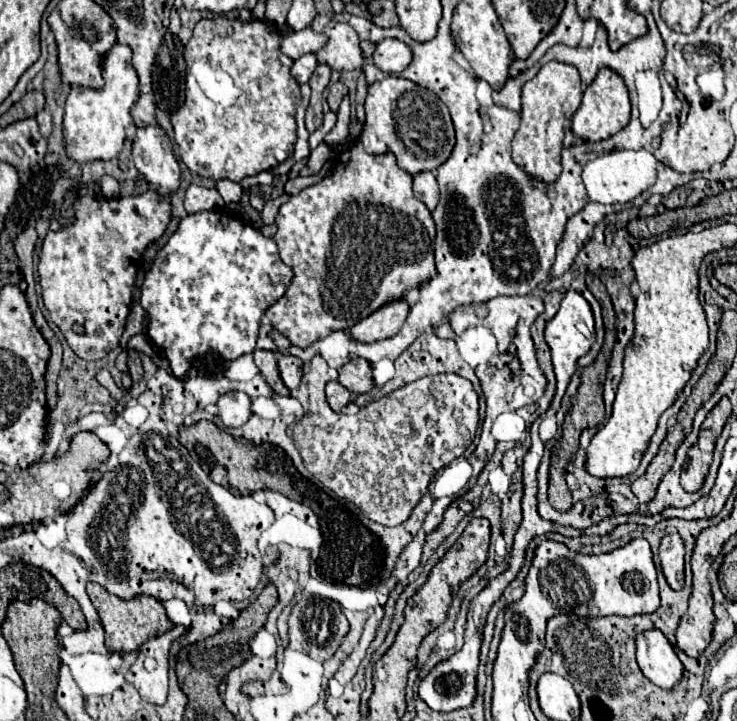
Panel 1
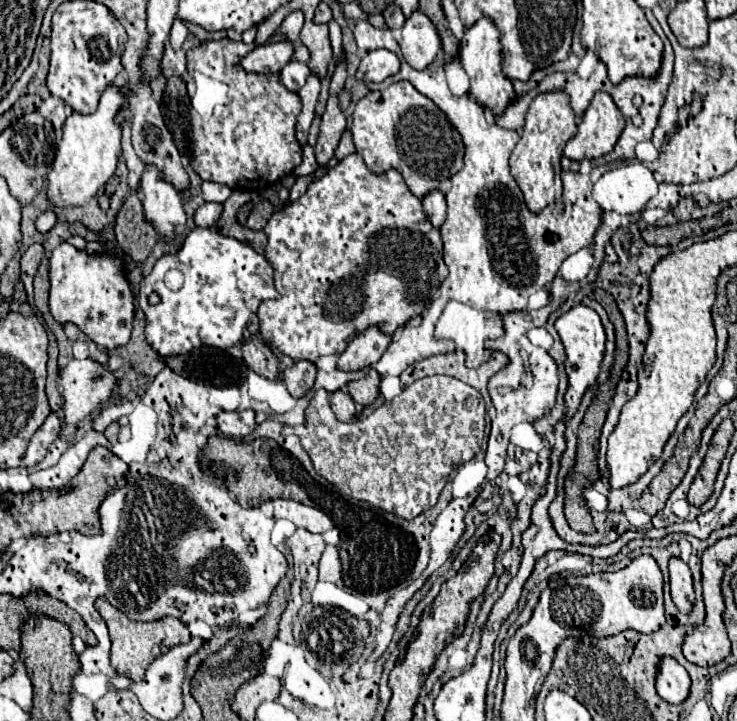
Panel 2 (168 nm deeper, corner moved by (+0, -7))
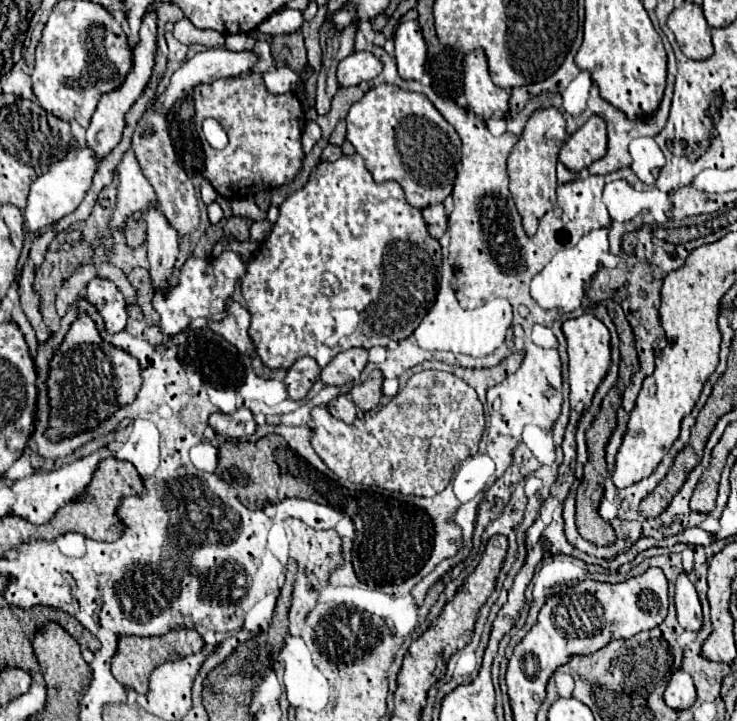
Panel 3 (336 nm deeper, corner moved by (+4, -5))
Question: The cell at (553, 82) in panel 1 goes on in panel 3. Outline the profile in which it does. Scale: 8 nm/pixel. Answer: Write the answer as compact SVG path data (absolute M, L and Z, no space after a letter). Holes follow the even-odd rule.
M540 107L528 119L518 143L508 155L508 175L510 193L514 197L516 209L522 215L522 223L528 235L538 227L540 217L550 211L556 203L556 165L558 153L566 139L566 119L556 107Z

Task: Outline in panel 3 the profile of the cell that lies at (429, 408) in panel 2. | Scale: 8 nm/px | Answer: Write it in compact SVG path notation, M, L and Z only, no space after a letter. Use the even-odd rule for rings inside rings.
M420 371L420 373L414 373L414 375L408 379L406 387L400 389L398 395L396 395L388 405L384 405L380 411L375 412L367 419L357 418L355 424L352 425L346 425L344 421L334 419L334 417L330 415L330 411L328 411L324 405L314 407L310 415L312 415L312 441L310 441L310 443L312 443L314 451L316 451L316 455L318 455L318 457L326 463L326 467L328 467L330 471L334 471L340 479L350 481L350 483L361 487L373 488L378 486L379 489L389 491L390 493L414 495L414 497L434 497L436 493L444 491L446 485L448 485L448 481L452 479L456 467L458 467L466 457L470 457L470 455L474 455L474 453L478 451L478 443L480 443L480 437L482 437L482 431L484 431L484 409L482 409L482 403L480 403L480 399L478 399L476 391L474 391L470 385L466 385L462 379L458 379L456 375L446 373L446 371Z

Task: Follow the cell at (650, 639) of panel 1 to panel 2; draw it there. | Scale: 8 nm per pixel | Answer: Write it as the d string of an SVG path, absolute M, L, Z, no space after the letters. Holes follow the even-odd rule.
M662 657L656 679L656 691L666 703L672 705L678 705L688 697L690 675L674 657Z

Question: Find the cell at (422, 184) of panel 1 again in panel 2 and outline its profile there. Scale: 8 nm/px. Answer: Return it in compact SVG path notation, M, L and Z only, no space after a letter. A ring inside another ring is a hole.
M432 191L422 199L422 203L424 203L424 213L428 215L430 223L434 227L440 227L446 219L446 199L444 199L444 195L440 191Z

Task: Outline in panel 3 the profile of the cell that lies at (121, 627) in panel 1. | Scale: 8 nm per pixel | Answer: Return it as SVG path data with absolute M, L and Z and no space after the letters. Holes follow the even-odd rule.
M172 629L166 635L160 637L134 637L134 635L120 635L118 637L118 649L112 657L112 675L124 685L134 689L136 693L148 691L148 677L152 669L164 661L172 661L178 657L186 657L192 653L198 653L202 649L204 641L194 629Z

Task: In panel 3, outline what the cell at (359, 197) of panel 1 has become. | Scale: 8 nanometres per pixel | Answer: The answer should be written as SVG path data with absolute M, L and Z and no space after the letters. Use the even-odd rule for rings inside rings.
M358 153L342 155L334 163L322 161L316 167L316 171L310 175L308 183L300 191L296 191L296 193L292 193L284 199L284 203L280 205L278 221L272 225L272 231L266 237L266 241L260 245L260 251L256 253L256 257L248 263L248 273L244 275L244 281L242 281L242 293L244 293L244 299L248 303L248 311L250 311L250 317L252 317L248 333L254 341L254 345L256 345L256 353L260 355L264 365L268 365L270 369L274 369L274 367L290 369L296 359L306 357L306 355L316 359L318 365L324 367L336 357L336 353L342 353L346 349L352 349L352 347L370 349L374 345L386 347L388 343L396 343L396 341L414 333L414 329L420 325L420 321L426 317L430 305L434 303L440 265L442 265L440 243L434 237L430 237L420 209L412 207L406 201L404 191L396 181L376 183L372 179L372 175L368 173L368 169L364 167L364 159Z

